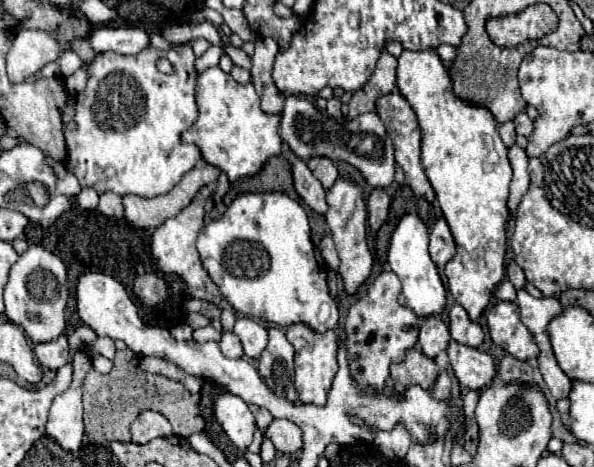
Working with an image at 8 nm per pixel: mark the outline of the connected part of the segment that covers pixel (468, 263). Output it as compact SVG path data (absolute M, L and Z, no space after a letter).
M433 49L427 53L419 51L403 51L397 65L397 87L399 93L413 107L419 127L421 127L421 159L431 187L437 193L437 203L445 215L445 221L451 227L451 233L457 243L455 257L445 265L447 287L455 301L467 311L467 315L477 321L481 311L491 301L491 295L505 273L505 229L509 221L507 213L507 197L511 183L511 165L507 159L507 147L503 145L497 133L497 121L487 113L487 109L479 109L459 101L451 93L451 77L447 77L447 67L437 57Z

